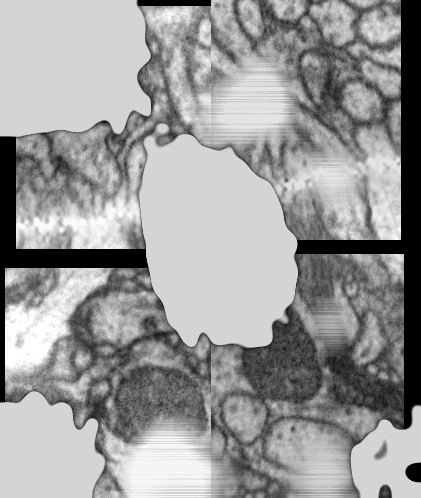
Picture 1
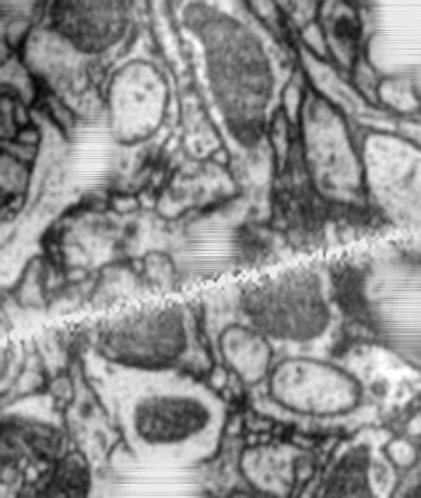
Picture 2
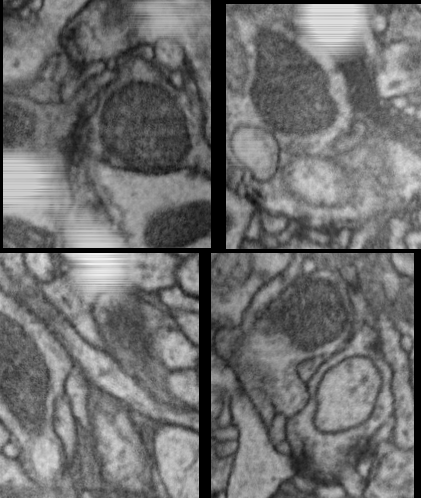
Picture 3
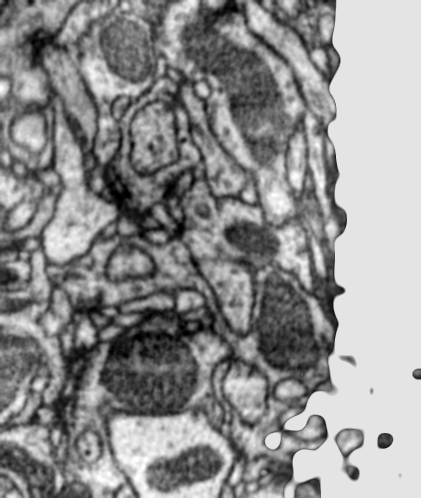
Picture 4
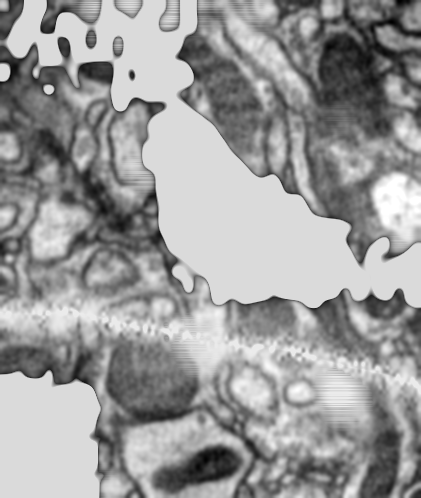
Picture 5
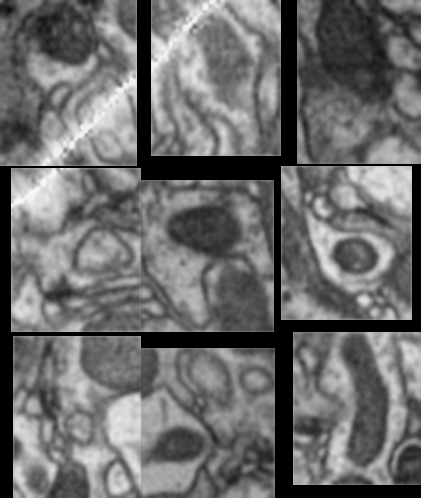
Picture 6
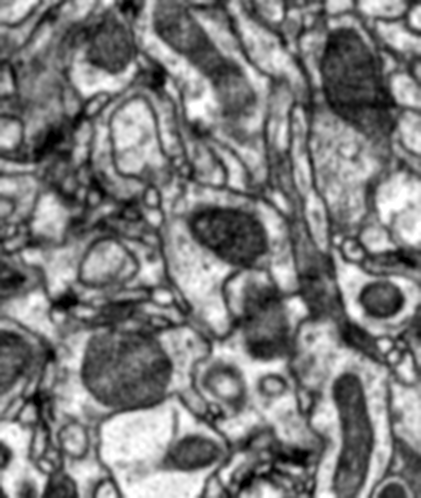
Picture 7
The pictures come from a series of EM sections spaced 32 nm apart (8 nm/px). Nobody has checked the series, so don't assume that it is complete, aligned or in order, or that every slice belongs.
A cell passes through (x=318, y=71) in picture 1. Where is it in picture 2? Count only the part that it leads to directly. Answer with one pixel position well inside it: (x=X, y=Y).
(x=338, y=18)

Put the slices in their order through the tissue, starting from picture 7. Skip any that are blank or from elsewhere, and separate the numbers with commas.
7, 6, 5, 4, 3, 2, 1

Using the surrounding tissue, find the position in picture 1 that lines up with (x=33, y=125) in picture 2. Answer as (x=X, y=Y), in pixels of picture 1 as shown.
(x=53, y=198)

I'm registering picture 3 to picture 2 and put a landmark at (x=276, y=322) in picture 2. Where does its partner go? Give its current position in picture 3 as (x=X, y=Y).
(x=285, y=121)

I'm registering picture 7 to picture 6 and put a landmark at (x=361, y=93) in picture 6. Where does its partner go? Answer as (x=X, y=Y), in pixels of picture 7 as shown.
(x=365, y=128)

